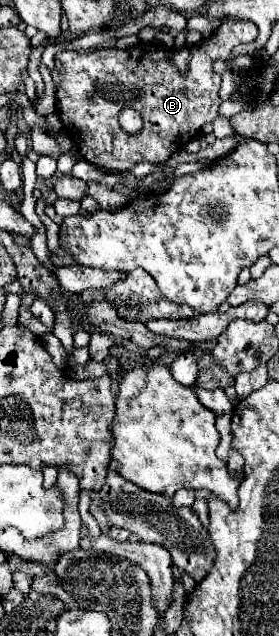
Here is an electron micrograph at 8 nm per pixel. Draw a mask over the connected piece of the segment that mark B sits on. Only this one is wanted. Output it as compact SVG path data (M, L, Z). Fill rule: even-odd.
M220 23L220 27L208 39L202 39L196 45L188 45L190 61L188 61L186 77L178 73L172 59L172 49L166 49L160 43L140 41L130 49L96 49L90 53L62 51L58 53L58 61L62 67L60 67L60 83L56 85L56 103L58 103L58 115L64 125L64 131L72 139L78 153L92 165L102 167L104 171L124 173L132 165L142 161L162 163L172 153L180 151L180 147L196 139L204 123L212 123L216 117L220 117L218 107L222 105L222 99L218 91L220 91L222 75L218 75L212 69L212 63L218 59L226 61L232 55L232 49L236 45L250 43L256 39L256 35L258 35L258 27L254 27L254 23ZM126 107L136 109L144 119L144 129L136 135L124 133L118 125L118 113Z

